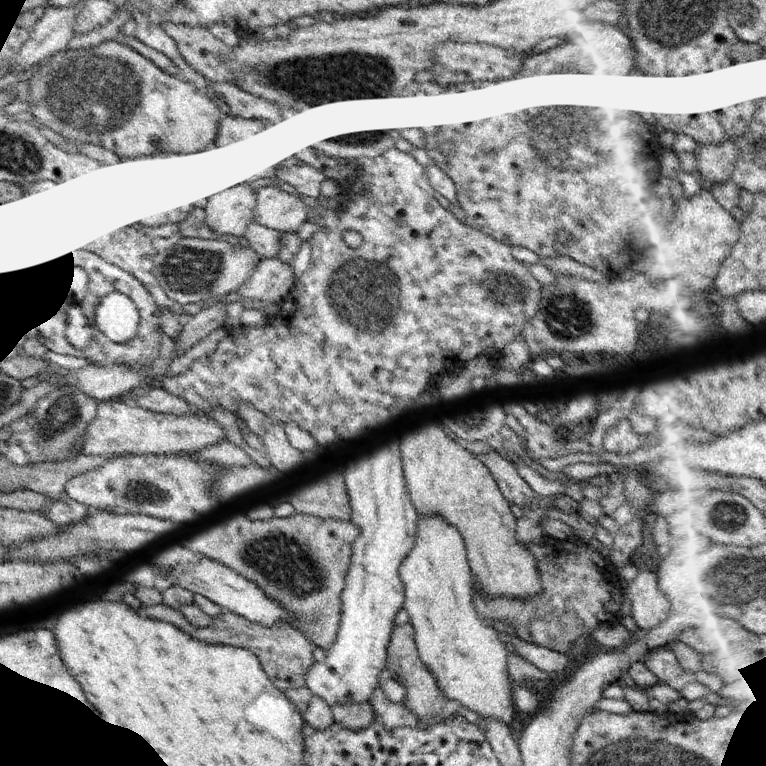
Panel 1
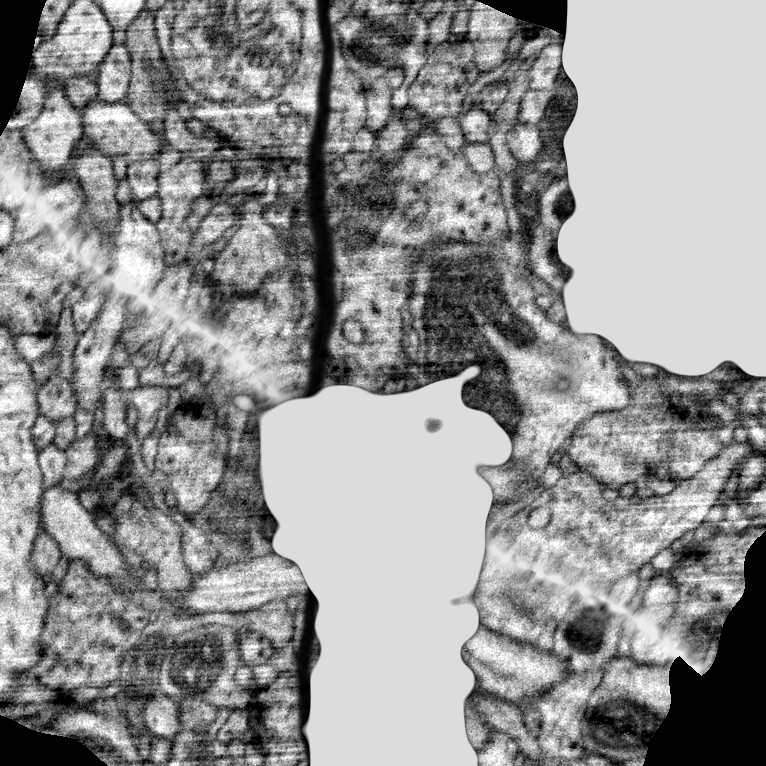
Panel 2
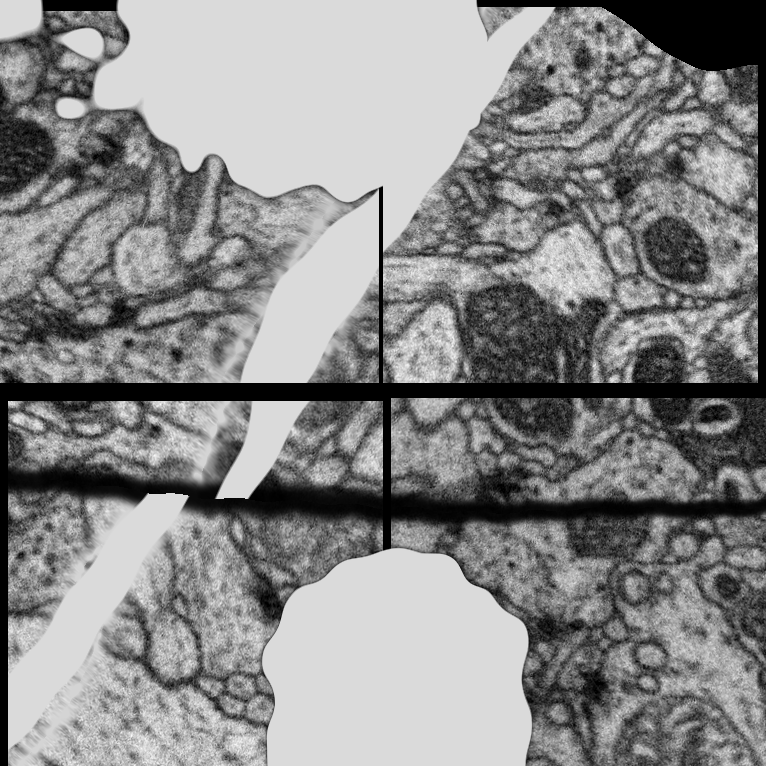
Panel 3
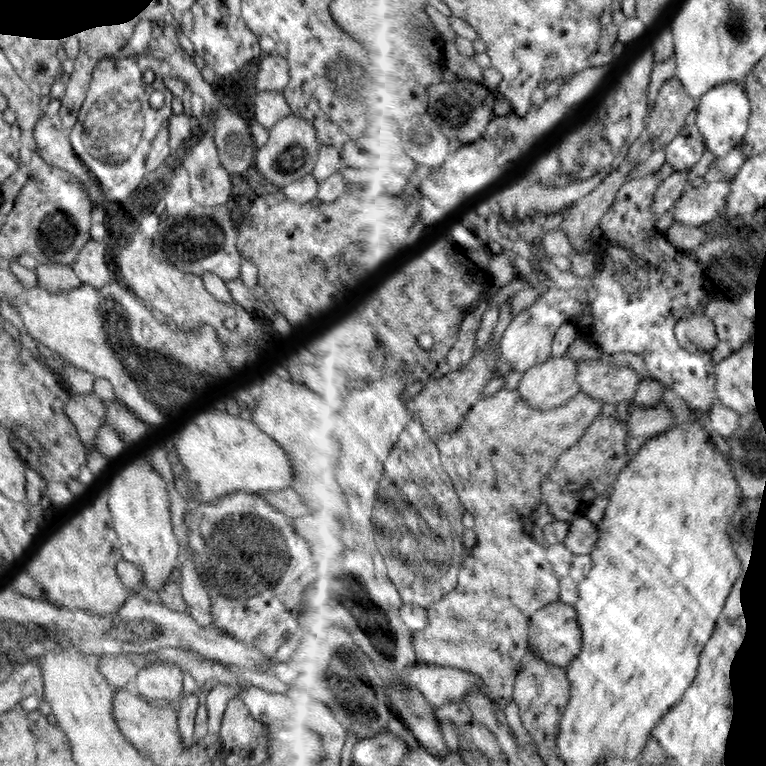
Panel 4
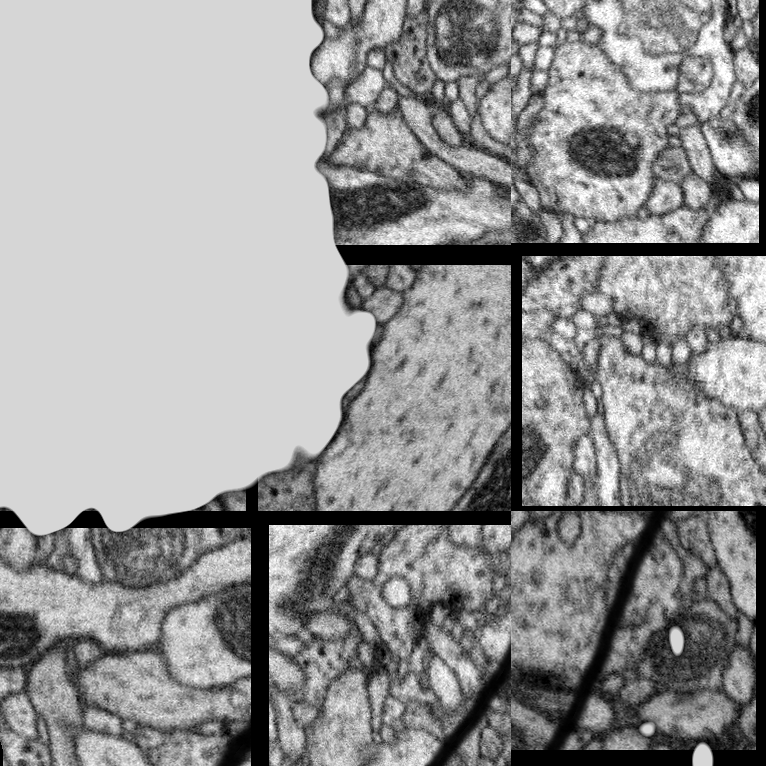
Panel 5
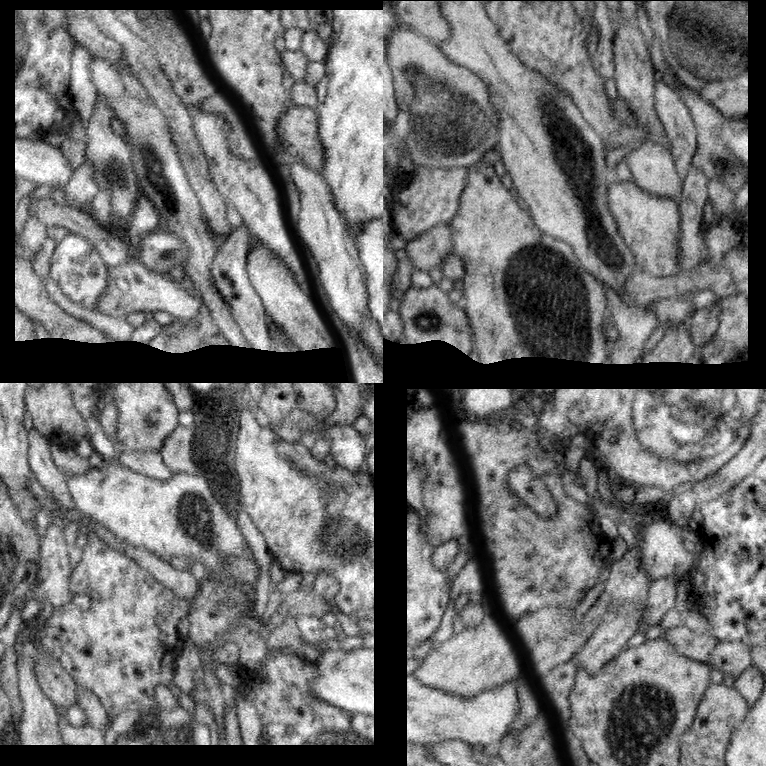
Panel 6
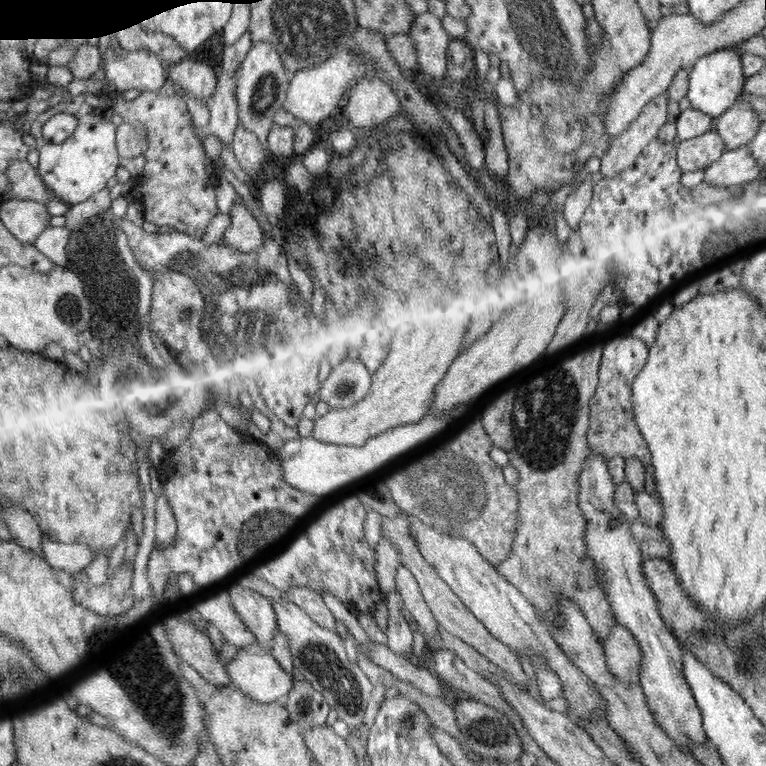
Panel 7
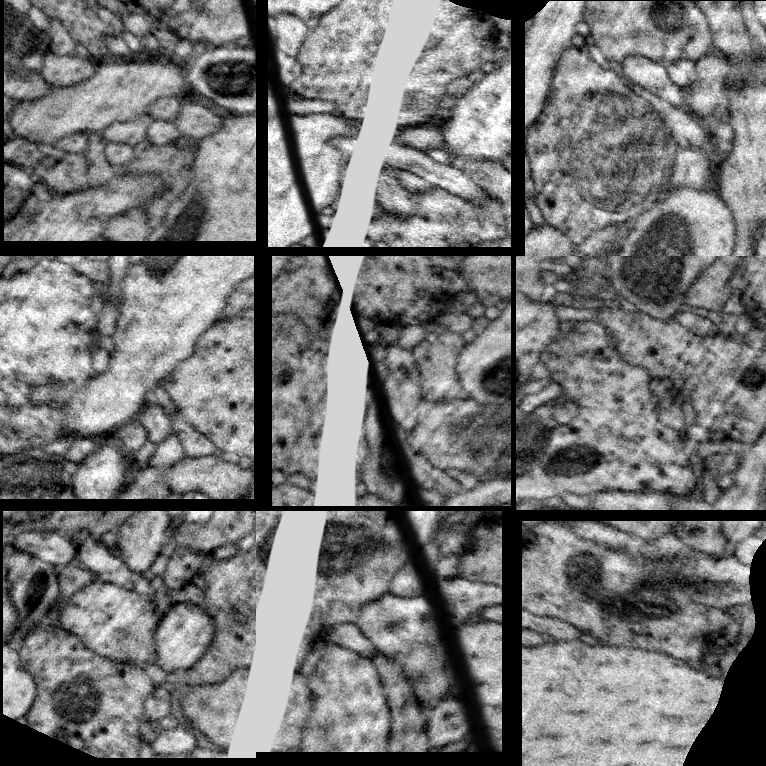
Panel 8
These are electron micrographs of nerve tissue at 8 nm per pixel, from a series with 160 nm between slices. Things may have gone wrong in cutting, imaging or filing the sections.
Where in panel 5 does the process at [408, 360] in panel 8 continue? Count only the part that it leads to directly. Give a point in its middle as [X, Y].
[444, 683]

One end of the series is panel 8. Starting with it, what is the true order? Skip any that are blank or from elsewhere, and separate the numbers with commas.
8, 5, 2, 3, 4, 6, 7, 1

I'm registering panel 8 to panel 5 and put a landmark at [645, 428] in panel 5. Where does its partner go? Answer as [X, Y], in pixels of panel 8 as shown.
[576, 102]

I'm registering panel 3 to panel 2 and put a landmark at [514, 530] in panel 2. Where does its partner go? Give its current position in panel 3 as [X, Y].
[408, 247]

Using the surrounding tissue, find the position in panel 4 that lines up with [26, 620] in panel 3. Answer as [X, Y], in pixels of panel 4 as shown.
[535, 751]

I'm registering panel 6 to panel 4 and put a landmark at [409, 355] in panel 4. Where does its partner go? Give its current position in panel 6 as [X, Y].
[528, 625]

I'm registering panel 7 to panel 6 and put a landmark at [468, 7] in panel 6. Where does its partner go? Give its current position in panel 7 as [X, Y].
[42, 571]

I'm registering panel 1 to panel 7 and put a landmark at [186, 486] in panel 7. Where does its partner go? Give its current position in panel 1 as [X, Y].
[468, 257]

